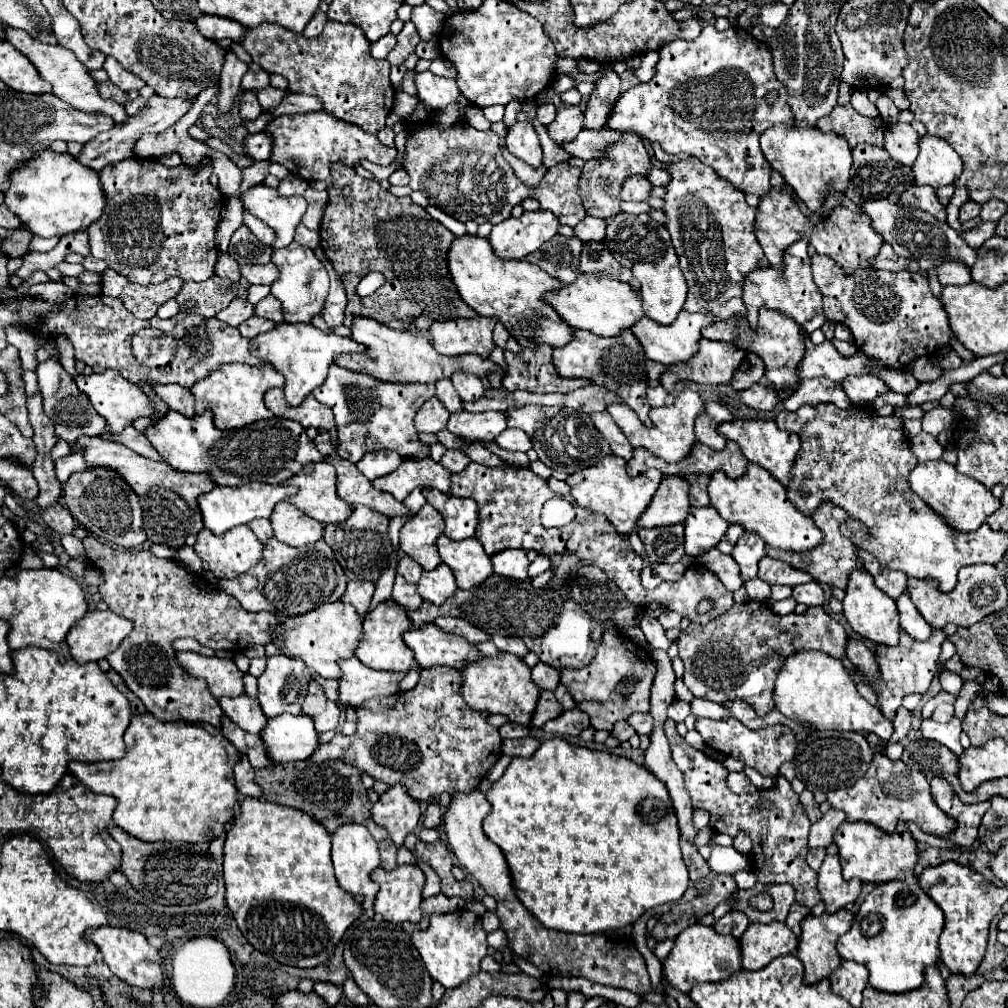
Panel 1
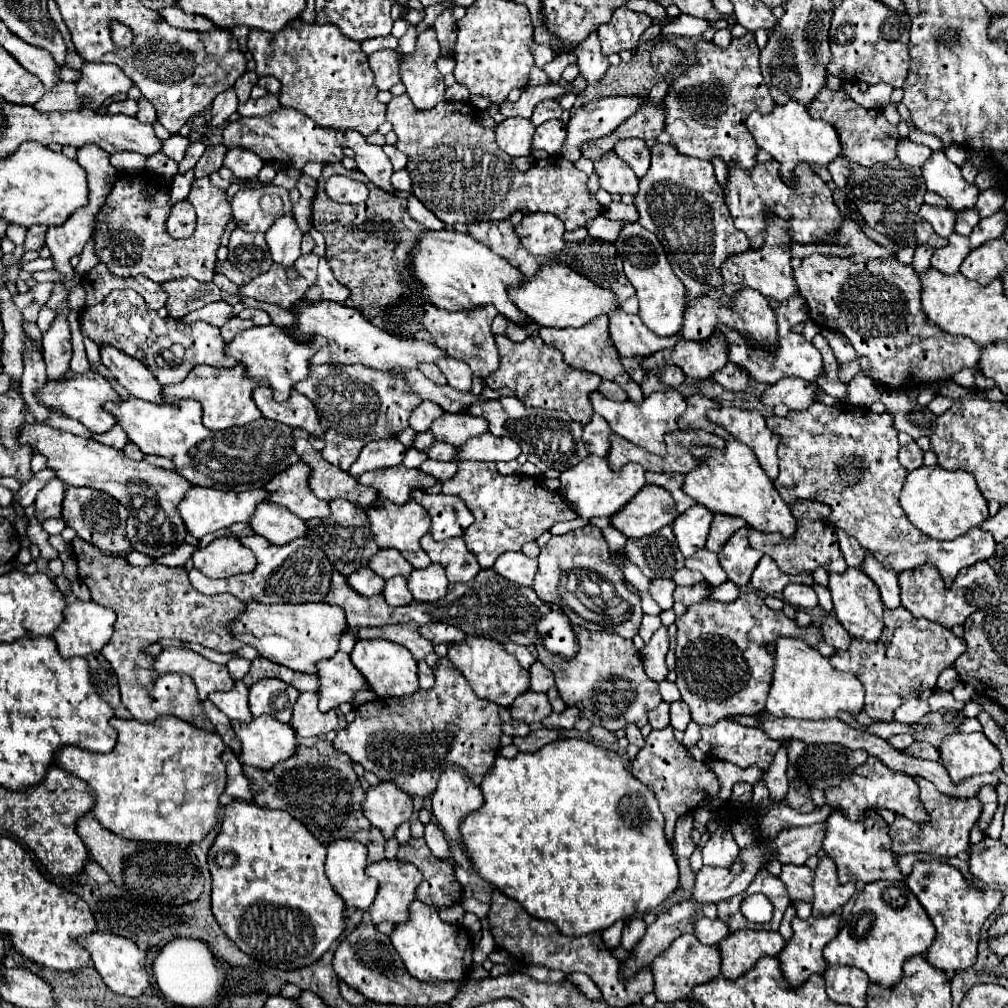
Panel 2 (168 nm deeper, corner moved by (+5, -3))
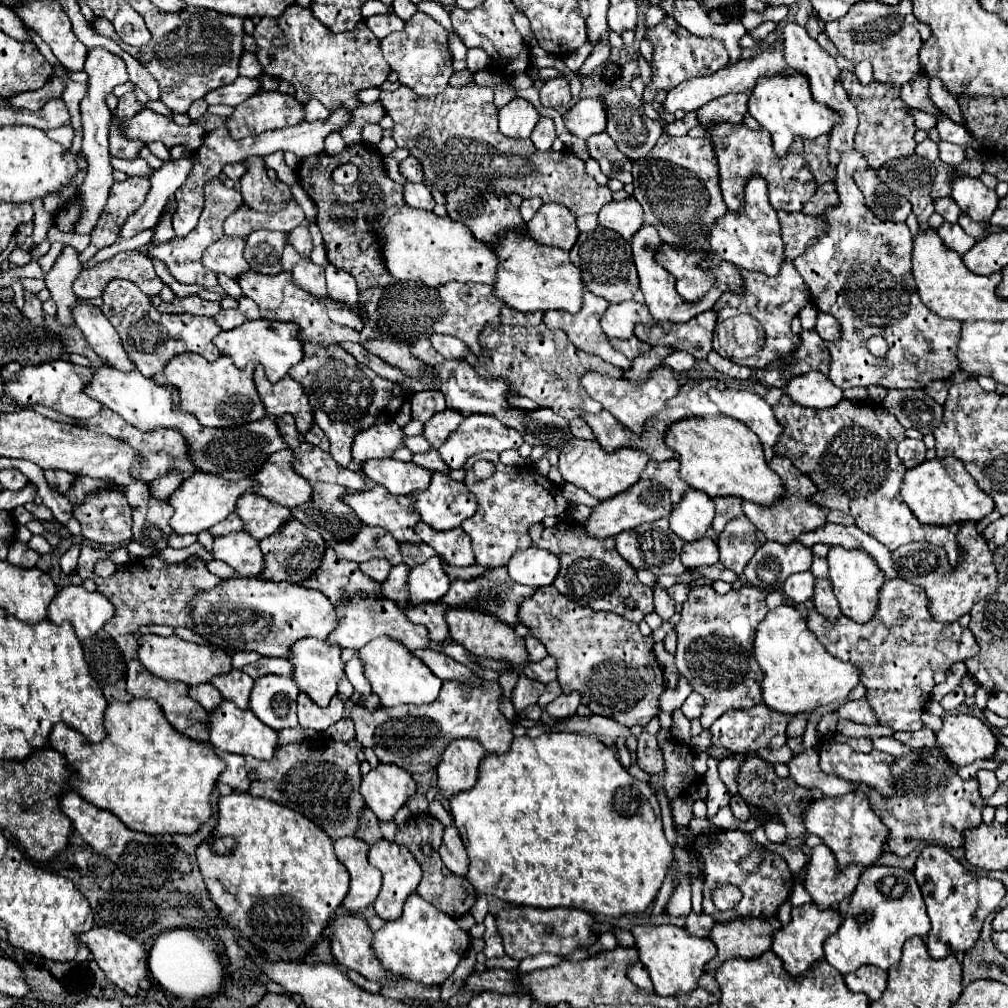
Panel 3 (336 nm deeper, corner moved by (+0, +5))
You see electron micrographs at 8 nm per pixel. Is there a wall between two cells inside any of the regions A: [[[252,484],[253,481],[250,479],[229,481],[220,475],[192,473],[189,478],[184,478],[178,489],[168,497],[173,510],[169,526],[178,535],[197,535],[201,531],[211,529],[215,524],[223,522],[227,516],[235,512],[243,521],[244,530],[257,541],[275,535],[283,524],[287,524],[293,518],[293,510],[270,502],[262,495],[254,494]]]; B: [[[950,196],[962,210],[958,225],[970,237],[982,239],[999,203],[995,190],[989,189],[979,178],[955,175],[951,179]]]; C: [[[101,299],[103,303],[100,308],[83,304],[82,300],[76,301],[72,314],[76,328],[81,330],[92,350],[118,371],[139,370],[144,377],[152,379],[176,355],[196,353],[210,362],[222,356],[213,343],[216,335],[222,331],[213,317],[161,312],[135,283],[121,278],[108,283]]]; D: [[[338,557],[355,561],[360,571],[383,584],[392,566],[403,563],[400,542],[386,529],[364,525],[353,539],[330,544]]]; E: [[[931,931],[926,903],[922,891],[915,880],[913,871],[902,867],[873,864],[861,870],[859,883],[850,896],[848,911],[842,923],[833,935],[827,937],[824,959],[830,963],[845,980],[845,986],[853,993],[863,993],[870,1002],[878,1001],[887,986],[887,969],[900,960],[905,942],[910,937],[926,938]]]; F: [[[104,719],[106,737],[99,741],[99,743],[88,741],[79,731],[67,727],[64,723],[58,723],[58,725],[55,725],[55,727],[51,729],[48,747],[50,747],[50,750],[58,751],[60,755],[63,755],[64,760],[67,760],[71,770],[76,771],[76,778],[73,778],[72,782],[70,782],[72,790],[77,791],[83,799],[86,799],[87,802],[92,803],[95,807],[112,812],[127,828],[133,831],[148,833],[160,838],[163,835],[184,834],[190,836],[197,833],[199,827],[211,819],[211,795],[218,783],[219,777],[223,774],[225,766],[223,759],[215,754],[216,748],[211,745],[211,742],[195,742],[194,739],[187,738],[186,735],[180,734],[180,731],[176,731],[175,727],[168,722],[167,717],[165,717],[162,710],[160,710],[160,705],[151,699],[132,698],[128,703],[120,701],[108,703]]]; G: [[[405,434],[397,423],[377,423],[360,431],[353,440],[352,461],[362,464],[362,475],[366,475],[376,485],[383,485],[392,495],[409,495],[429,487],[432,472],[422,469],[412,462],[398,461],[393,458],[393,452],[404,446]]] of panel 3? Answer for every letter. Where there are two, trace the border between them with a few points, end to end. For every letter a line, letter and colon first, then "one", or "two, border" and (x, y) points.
A: two, border (251, 492), (243, 493), (237, 499), (235, 511)
B: two, border (962, 212), (975, 221), (986, 222)
C: two, border (100, 307), (105, 318), (114, 327), (123, 348), (131, 358), (136, 369)
D: two, border (357, 563), (370, 558), (384, 558), (391, 566)
E: two, border (885, 970), (875, 965), (861, 965), (854, 970), (842, 974)
F: one
G: two, border (392, 458), (371, 458), (361, 463)

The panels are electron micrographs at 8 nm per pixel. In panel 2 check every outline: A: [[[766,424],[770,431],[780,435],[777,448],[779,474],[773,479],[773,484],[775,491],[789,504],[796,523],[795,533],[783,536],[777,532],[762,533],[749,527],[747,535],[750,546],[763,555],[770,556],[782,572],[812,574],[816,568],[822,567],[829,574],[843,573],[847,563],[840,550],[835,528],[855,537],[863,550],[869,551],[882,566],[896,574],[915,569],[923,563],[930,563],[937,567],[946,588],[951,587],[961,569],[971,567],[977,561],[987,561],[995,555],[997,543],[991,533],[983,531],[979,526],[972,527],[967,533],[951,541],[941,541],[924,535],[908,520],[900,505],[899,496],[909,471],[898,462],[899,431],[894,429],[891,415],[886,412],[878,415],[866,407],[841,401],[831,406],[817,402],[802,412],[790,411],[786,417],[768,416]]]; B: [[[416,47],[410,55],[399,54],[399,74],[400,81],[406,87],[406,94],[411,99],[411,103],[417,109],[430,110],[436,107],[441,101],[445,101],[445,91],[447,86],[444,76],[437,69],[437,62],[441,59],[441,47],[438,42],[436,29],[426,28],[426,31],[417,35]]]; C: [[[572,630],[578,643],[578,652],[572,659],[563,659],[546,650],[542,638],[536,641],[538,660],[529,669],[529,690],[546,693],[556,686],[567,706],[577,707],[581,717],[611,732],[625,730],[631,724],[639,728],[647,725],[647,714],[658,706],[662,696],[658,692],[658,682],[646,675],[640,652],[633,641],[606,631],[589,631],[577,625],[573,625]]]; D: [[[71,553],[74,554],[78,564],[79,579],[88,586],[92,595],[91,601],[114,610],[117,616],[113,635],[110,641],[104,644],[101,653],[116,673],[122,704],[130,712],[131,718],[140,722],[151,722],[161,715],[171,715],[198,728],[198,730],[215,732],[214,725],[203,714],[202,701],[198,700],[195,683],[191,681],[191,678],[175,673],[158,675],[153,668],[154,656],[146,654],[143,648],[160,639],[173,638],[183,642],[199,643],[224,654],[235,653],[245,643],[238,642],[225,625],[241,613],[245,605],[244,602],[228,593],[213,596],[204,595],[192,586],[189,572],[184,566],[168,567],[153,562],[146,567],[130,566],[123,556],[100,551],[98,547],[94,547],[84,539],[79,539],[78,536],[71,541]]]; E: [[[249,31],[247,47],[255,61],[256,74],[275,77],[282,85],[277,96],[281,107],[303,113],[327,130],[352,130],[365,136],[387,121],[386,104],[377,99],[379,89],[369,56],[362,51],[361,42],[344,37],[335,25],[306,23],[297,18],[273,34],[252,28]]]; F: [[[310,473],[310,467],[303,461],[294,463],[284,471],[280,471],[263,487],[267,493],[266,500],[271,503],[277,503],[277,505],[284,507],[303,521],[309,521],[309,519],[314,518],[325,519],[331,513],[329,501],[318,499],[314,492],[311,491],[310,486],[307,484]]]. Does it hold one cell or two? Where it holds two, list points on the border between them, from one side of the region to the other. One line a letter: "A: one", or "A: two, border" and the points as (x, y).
A: two, border (789, 504), (796, 499), (823, 502), (830, 510), (826, 520), (834, 528)
B: one
C: two, border (538, 660), (553, 674), (555, 685)
D: one
E: one
F: one

